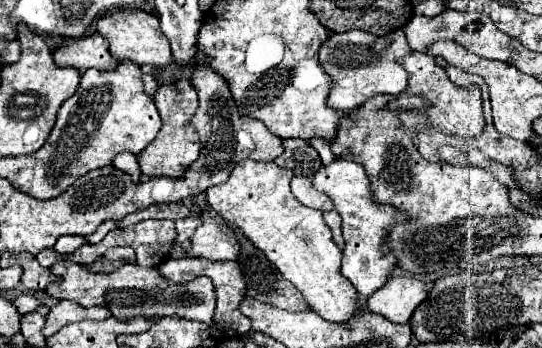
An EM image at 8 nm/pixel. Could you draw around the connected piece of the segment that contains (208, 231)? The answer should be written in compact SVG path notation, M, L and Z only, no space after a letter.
M207 223L201 225L191 241L189 251L181 251L179 243L173 243L171 257L205 257L209 261L219 261L219 259L239 259L241 247L235 237L235 233L227 225L215 225Z

